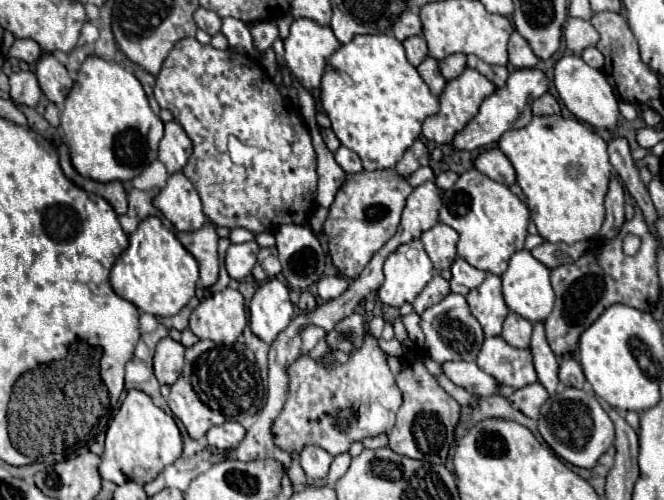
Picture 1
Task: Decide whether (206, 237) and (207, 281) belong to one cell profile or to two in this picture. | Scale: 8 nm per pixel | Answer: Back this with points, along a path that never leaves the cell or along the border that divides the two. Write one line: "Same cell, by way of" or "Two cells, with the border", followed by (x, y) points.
Same cell, by way of (213, 254)

